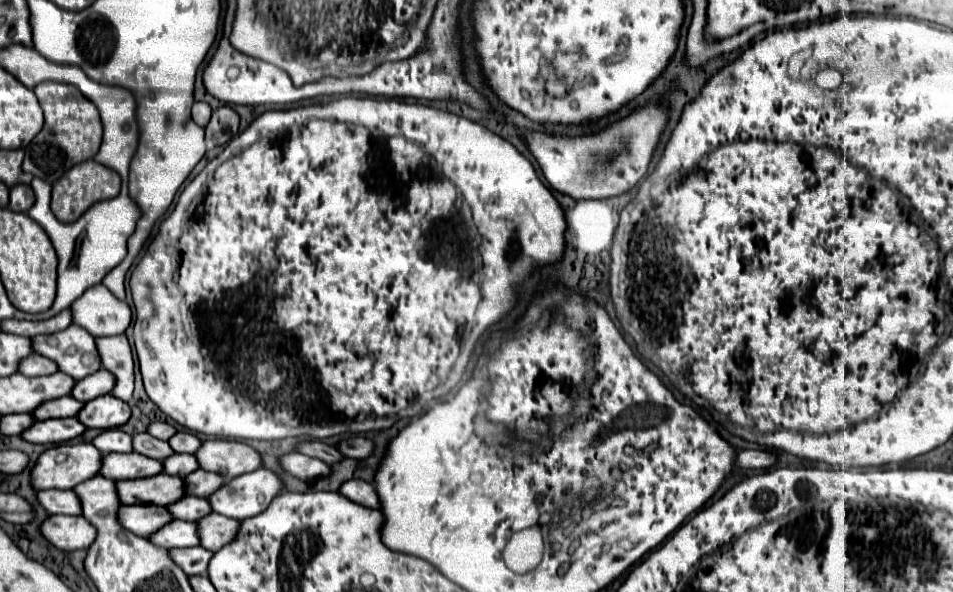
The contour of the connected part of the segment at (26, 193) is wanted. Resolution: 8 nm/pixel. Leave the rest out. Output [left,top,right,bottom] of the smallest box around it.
[9,184,35,212]

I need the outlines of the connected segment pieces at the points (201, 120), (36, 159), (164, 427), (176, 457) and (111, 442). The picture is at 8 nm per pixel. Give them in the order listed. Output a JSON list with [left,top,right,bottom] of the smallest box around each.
[[193,102,211,126],[23,82,103,184],[147,422,175,440],[163,454,199,478],[91,428,131,454]]

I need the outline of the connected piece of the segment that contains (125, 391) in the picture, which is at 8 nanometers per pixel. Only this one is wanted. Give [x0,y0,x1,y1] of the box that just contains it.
[95,334,133,402]

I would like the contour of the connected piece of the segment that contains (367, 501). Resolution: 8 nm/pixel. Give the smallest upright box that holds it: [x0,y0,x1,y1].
[339,480,379,508]

